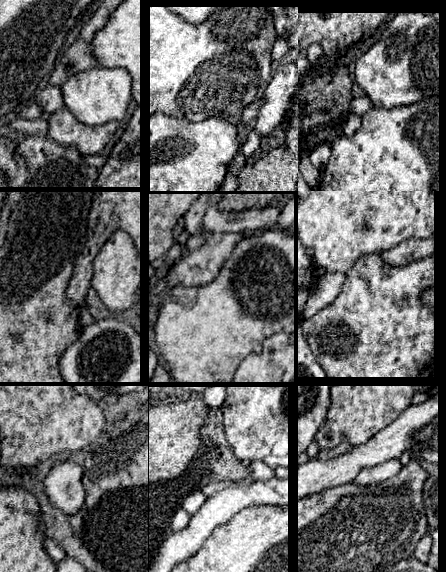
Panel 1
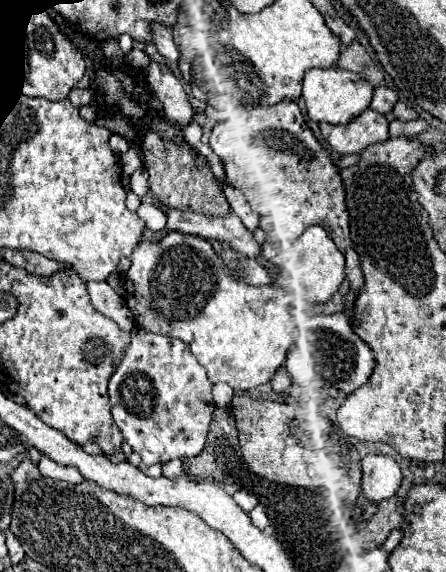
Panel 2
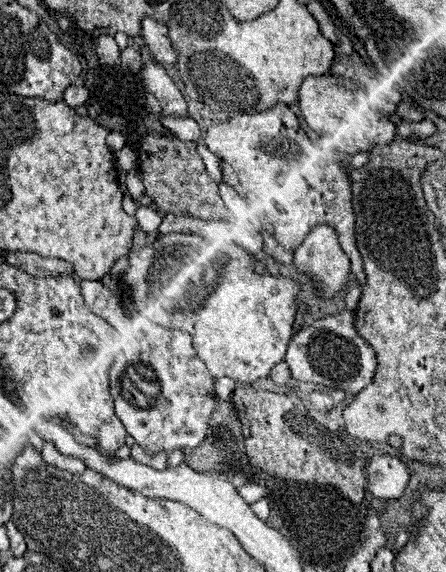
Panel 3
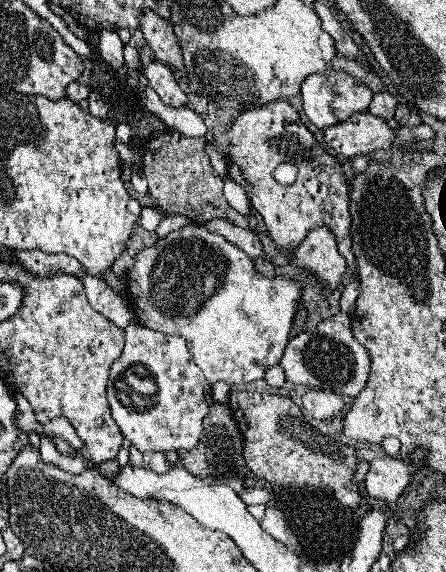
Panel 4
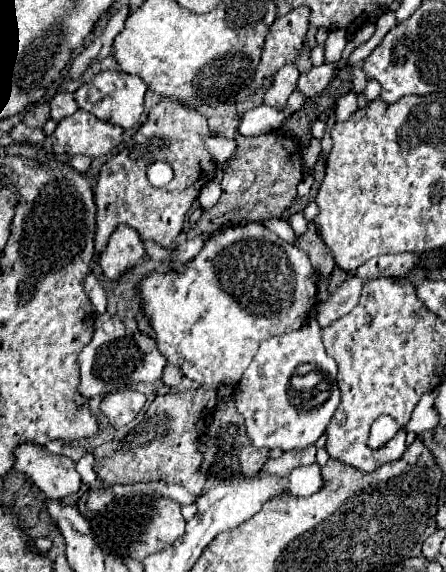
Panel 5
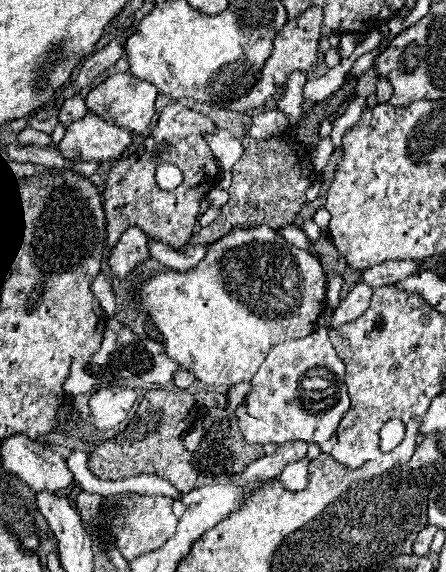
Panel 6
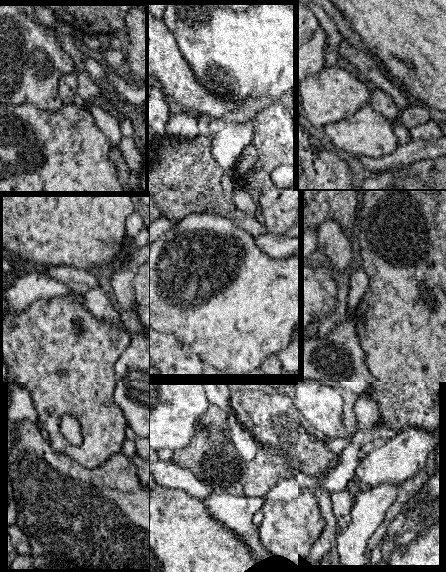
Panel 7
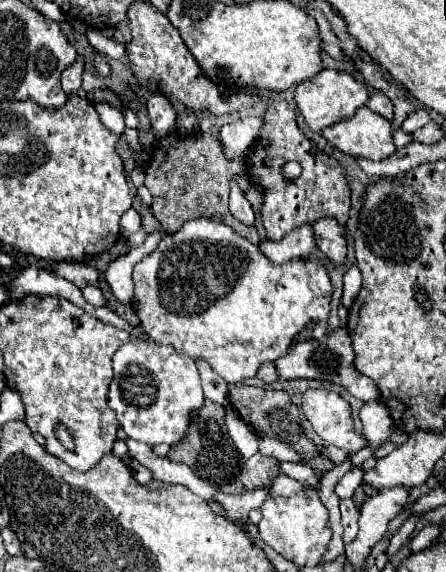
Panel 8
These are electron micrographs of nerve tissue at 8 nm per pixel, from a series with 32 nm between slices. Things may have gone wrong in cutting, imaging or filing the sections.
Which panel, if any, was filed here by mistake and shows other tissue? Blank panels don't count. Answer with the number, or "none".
none

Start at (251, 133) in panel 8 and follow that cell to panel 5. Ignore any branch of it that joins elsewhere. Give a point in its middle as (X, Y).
(220, 148)

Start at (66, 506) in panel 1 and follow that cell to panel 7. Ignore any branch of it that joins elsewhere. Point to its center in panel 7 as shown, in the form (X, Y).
(405, 457)

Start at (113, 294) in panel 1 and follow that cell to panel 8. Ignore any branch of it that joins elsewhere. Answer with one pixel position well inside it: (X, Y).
(330, 239)

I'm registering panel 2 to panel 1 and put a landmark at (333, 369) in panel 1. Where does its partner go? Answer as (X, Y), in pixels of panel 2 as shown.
(100, 378)

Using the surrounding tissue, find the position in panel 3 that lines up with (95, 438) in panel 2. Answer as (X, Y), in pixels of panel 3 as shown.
(97, 431)

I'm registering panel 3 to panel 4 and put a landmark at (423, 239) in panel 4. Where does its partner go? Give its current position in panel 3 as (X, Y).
(426, 236)

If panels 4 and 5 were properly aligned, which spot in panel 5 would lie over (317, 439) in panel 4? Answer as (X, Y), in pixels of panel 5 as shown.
(128, 439)

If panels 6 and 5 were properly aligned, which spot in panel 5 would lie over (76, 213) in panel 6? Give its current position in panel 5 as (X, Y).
(66, 209)

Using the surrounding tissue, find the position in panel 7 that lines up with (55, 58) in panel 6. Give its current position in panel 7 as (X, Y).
(402, 51)

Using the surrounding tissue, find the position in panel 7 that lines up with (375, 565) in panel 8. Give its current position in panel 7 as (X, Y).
(368, 558)

